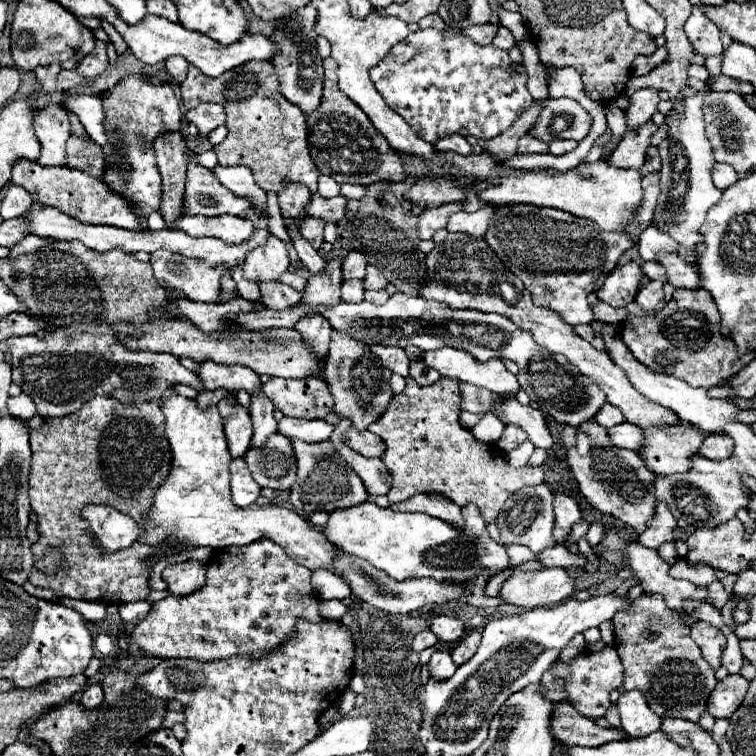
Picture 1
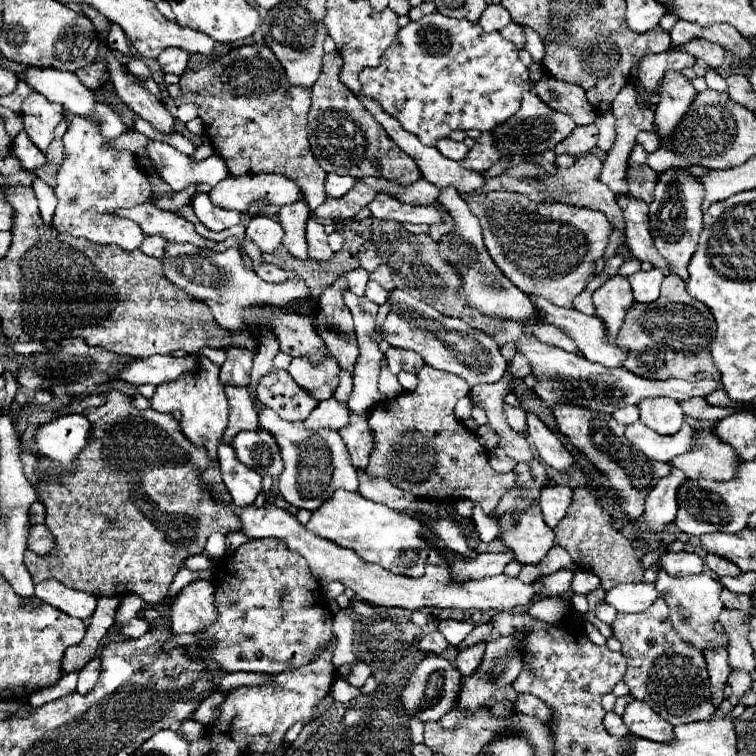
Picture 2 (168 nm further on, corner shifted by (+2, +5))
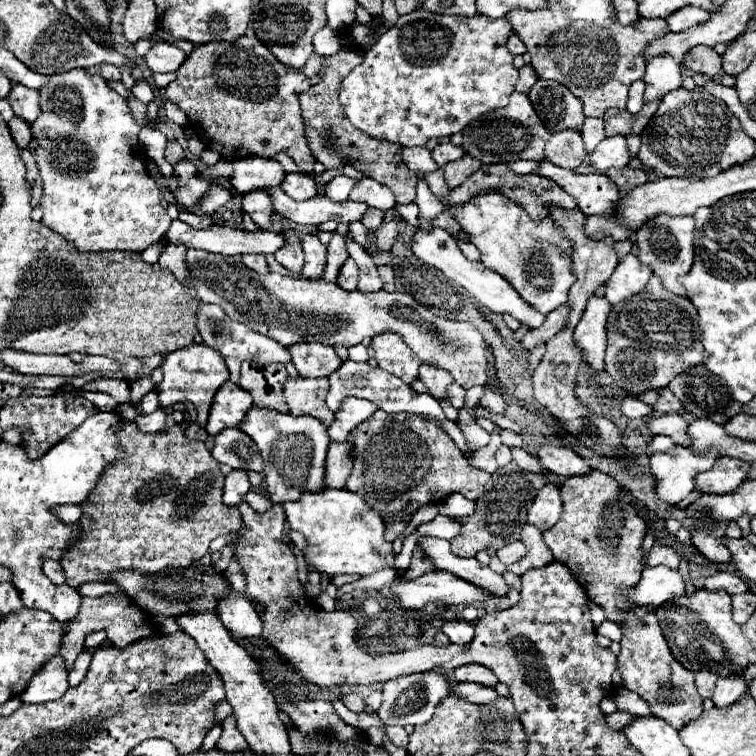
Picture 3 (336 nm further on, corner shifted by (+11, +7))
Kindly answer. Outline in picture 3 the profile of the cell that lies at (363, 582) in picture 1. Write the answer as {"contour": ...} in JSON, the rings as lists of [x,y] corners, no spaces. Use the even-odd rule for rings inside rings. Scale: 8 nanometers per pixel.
{"contour":[[[514,542],[514,544],[508,544],[508,546],[500,548],[498,558],[500,558],[500,562],[502,562],[502,564],[510,566],[510,564],[514,564],[518,558],[522,558],[524,554],[526,554],[526,546],[524,546],[524,544],[520,544],[520,542]]]}

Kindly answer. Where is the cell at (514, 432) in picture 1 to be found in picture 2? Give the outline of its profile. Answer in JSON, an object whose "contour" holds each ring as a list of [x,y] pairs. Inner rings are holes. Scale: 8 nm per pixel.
{"contour":[[[507,404],[507,406],[503,406],[503,412],[505,412],[505,418],[507,418],[507,424],[513,430],[517,430],[519,434],[525,434],[525,430],[527,430],[527,418],[525,418],[523,408]]]}

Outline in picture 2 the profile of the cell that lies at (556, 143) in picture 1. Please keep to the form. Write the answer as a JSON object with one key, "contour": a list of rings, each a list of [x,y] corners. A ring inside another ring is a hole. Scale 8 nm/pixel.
{"contour":[[[595,124],[579,126],[565,140],[561,140],[561,144],[557,144],[555,154],[569,154],[569,156],[575,156],[575,158],[583,156],[591,148],[595,148],[597,136],[599,136],[599,130],[597,130]]]}

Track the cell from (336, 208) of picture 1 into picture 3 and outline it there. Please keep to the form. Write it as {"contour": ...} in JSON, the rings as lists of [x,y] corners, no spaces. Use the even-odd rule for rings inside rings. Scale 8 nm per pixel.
{"contour":[[[364,178],[356,184],[356,188],[352,188],[352,196],[350,200],[356,200],[356,202],[366,202],[370,204],[372,208],[378,208],[382,212],[388,212],[394,208],[396,200],[394,200],[394,194],[388,192],[386,186],[382,186],[380,182],[372,180],[372,178]]]}

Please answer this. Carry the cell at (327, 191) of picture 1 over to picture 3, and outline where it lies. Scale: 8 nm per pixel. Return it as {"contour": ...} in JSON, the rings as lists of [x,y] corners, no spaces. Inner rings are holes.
{"contour":[[[336,176],[330,182],[326,182],[326,196],[330,200],[342,202],[342,200],[348,198],[352,186],[354,186],[354,180],[352,178],[348,178],[348,176]]]}

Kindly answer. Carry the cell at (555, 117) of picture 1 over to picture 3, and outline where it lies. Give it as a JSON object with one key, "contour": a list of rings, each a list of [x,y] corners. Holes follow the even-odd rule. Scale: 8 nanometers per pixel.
{"contour":[[[514,92],[510,96],[508,106],[498,108],[490,114],[484,114],[478,120],[474,120],[472,124],[468,124],[468,128],[464,128],[462,134],[464,134],[462,148],[484,164],[516,162],[516,160],[542,160],[544,144],[552,136],[552,132],[536,116],[534,106],[530,104],[528,96],[520,94],[520,92]]]}

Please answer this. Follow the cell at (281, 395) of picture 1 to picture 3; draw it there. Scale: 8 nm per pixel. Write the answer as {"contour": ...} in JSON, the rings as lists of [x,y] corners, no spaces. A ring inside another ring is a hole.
{"contour":[[[242,364],[242,376],[240,386],[248,390],[254,398],[254,404],[260,408],[272,408],[278,412],[288,412],[282,386],[286,380],[286,368],[284,364]]]}

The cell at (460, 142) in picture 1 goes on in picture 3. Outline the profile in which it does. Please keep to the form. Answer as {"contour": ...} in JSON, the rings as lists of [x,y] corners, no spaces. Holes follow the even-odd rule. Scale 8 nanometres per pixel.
{"contour":[[[438,144],[434,150],[432,150],[432,158],[436,160],[438,166],[444,166],[452,160],[458,160],[464,156],[464,150],[460,146],[454,146],[454,144]]]}

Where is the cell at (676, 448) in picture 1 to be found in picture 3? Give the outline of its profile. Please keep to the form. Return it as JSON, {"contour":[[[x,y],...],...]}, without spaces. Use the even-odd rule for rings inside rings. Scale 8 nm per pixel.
{"contour":[[[724,456],[716,460],[716,464],[708,472],[702,472],[700,476],[696,476],[694,486],[700,492],[714,492],[714,494],[732,492],[748,476],[748,470],[750,470],[748,462]]]}

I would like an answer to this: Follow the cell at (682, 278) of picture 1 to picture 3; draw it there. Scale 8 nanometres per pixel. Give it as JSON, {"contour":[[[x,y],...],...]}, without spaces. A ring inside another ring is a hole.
{"contour":[[[542,160],[538,174],[554,180],[560,188],[564,188],[576,202],[578,208],[586,216],[616,216],[616,204],[620,202],[620,190],[608,176],[604,174],[576,174],[572,170],[564,170],[560,166],[554,166],[548,160]]]}

